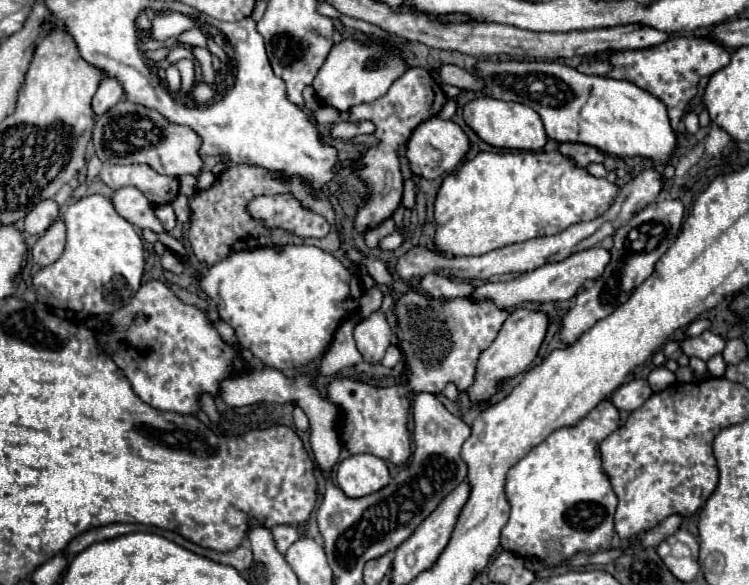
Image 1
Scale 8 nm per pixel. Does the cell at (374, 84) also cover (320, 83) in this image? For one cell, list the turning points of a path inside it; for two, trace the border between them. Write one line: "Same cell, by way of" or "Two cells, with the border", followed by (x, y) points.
Same cell, by way of (371, 83)

